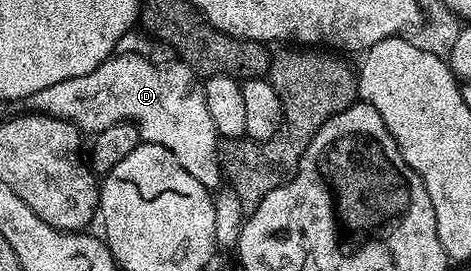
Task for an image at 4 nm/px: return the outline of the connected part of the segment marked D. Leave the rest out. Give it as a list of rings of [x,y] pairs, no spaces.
[[[120,51],[94,67],[90,75],[78,75],[78,79],[62,79],[62,83],[54,83],[43,91],[34,91],[34,95],[26,98],[26,105],[31,112],[44,113],[48,117],[70,122],[84,135],[95,135],[106,131],[106,127],[114,127],[114,123],[131,121],[140,133],[141,142],[166,147],[166,151],[170,151],[174,159],[178,159],[178,163],[182,163],[182,167],[186,167],[186,171],[190,171],[190,175],[194,175],[194,179],[202,183],[202,187],[210,191],[219,190],[222,172],[217,149],[218,134],[214,119],[210,119],[210,111],[206,111],[201,78],[193,73],[189,65],[175,64],[161,67],[147,56],[139,57],[136,53]]]

